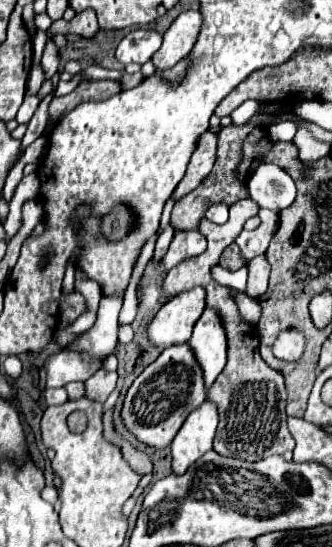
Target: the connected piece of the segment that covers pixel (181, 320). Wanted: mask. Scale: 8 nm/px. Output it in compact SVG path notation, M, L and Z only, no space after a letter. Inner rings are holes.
M202 286L176 294L158 310L154 320L150 322L150 342L162 348L188 342L192 336L192 328L196 320L202 316L204 308L206 290Z

